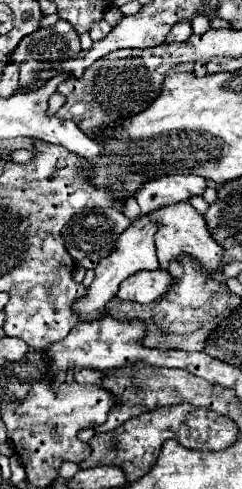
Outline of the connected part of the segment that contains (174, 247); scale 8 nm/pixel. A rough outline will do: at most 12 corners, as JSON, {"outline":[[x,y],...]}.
{"outline":[[190,202],[158,208],[156,248],[162,270],[188,254],[206,272],[226,266]]}

